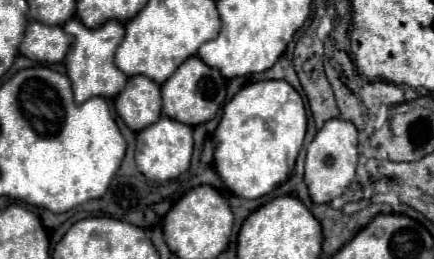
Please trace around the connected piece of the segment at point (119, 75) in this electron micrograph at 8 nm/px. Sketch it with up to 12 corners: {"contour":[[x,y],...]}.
{"contour":[[64,23],[74,37],[66,57],[78,103],[116,97],[128,77],[114,65],[124,25],[88,29]]}

